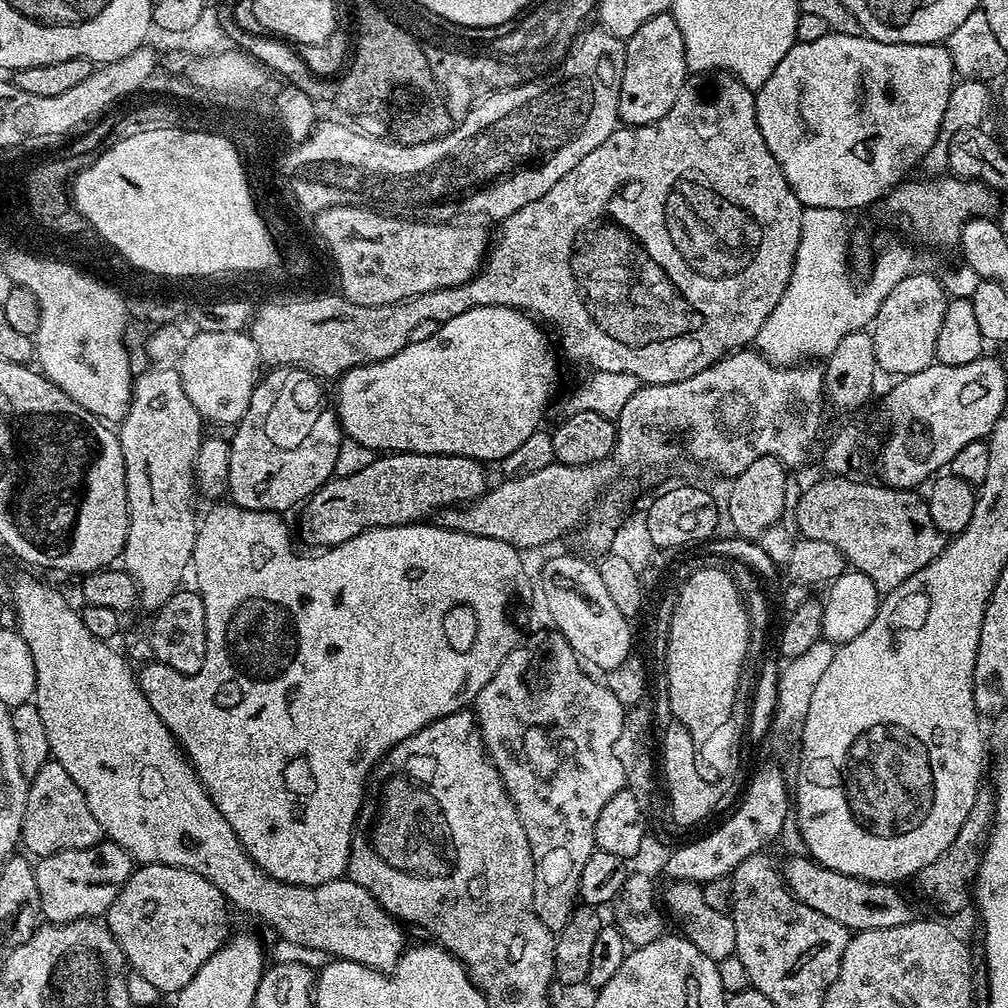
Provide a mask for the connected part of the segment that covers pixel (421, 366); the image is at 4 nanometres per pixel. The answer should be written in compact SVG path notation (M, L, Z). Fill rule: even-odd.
M471 308L458 318L444 321L426 342L409 342L401 352L382 362L352 368L339 377L340 397L334 400L343 435L380 454L417 452L465 456L481 462L514 455L535 434L556 380L556 356L548 349L543 331L529 313L519 308Z

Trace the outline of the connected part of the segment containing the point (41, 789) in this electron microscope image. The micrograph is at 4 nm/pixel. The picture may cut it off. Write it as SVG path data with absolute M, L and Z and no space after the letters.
M47 760L42 770L28 780L20 839L23 847L28 847L27 851L36 858L57 855L62 851L86 851L105 839L98 818L90 814L90 806L86 806L86 798L82 790L78 790L78 782L62 770L57 760Z

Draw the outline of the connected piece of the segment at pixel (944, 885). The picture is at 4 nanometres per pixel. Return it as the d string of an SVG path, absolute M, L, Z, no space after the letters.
M982 790L976 796L974 806L970 806L970 814L966 822L962 822L962 830L954 838L954 842L930 866L918 873L924 879L924 888L928 892L936 892L936 904L944 912L960 912L970 904L970 885L975 881L976 871L980 869L982 849L988 842L988 834L994 819L994 796L991 791Z

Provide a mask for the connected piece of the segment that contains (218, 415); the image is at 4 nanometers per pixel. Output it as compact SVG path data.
M197 331L189 337L176 369L186 396L201 419L234 426L245 416L257 386L259 352L247 333Z

